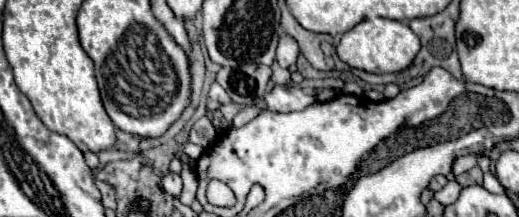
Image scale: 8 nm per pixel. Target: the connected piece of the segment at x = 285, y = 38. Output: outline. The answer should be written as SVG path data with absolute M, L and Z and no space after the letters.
M281 35L279 37L279 47L277 47L277 61L281 67L289 67L297 61L299 55L299 45L291 35Z

